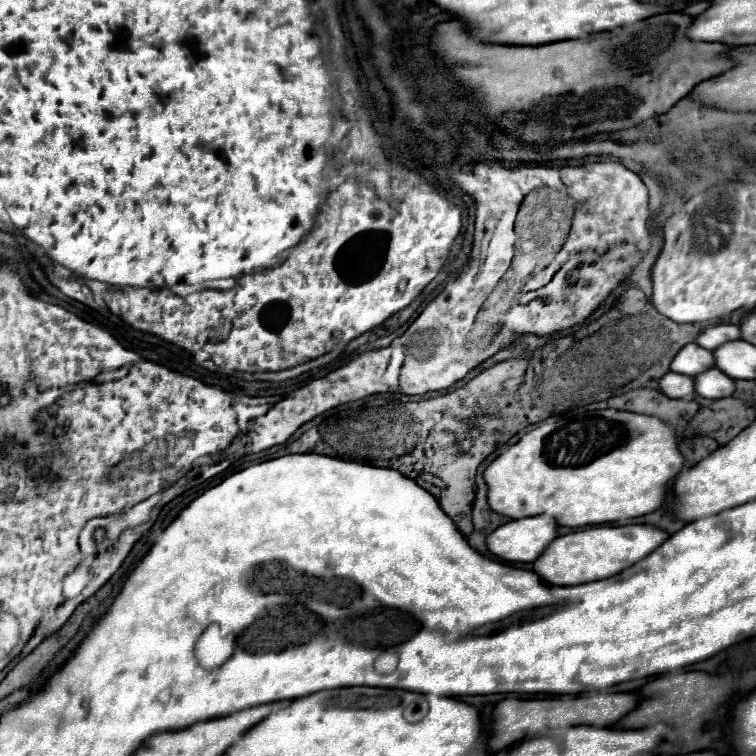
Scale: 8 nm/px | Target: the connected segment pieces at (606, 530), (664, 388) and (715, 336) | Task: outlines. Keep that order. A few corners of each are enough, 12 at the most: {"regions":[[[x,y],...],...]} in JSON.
{"regions":[[[590,527],[556,537],[534,563],[550,585],[612,577],[668,533]],[[668,371],[658,389],[670,399],[694,395],[692,377]],[[730,323],[708,325],[696,343],[714,351],[726,341],[740,339],[740,329]]]}

